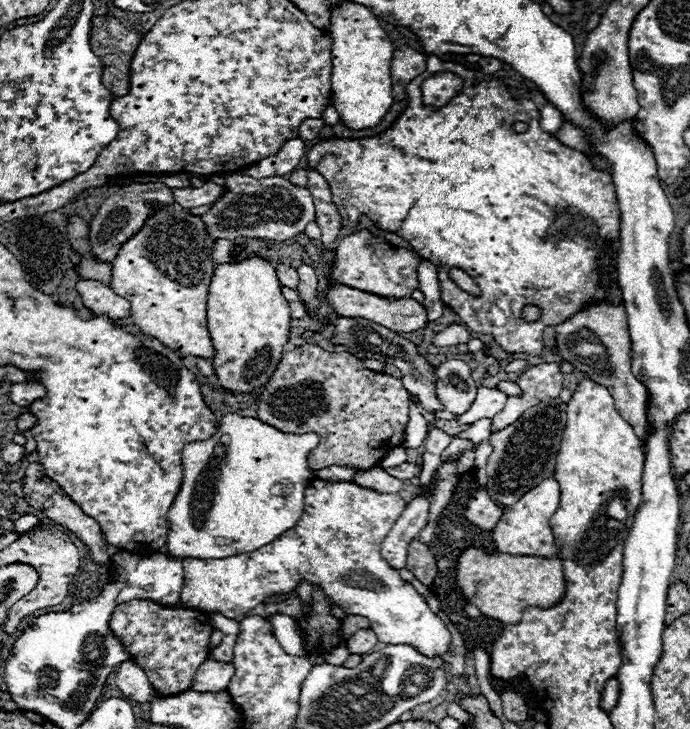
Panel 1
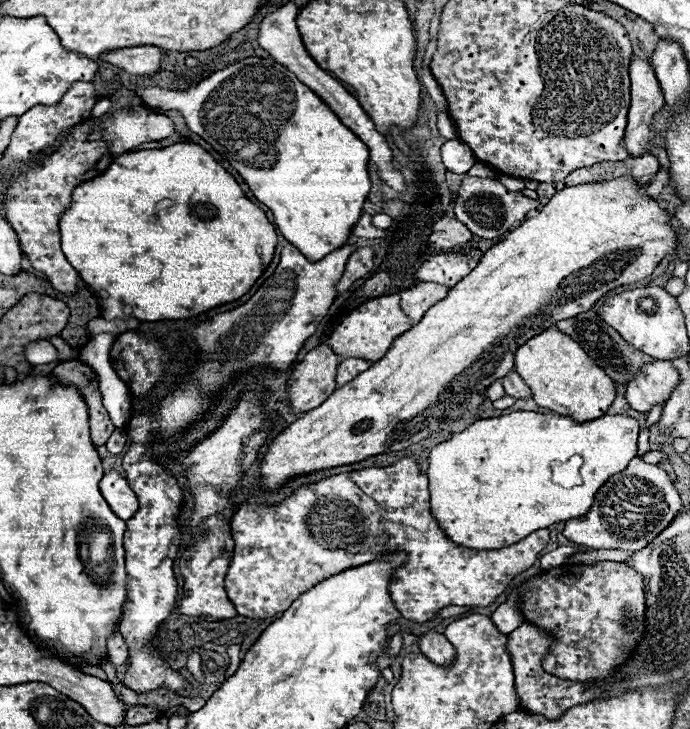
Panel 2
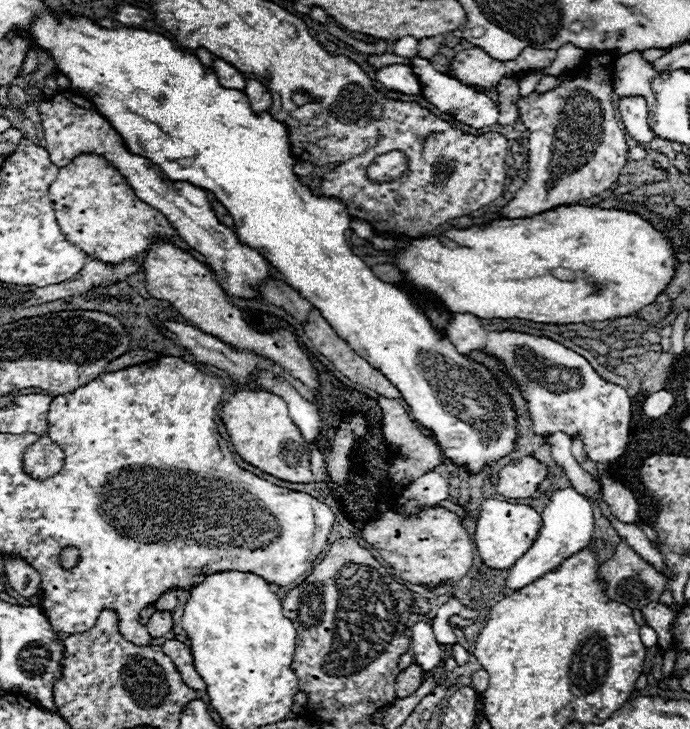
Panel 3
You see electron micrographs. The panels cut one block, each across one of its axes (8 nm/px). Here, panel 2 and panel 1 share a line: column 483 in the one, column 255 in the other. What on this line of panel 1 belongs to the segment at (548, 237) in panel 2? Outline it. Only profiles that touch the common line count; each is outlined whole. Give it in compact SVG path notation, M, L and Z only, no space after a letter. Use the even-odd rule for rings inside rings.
M258 256L246 258L236 264L220 264L214 270L208 290L208 332L214 346L212 366L218 382L232 394L254 394L258 392L276 372L282 352L290 340L290 306L280 292L280 282L274 274L274 266Z

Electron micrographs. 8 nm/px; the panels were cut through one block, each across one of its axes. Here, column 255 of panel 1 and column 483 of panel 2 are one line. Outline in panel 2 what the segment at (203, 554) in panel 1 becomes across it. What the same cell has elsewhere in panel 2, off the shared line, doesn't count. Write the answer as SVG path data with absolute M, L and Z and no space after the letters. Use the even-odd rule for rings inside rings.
M512 412L498 418L480 418L464 432L438 444L430 452L428 480L432 514L444 534L472 550L500 550L524 540L540 528L586 514L596 492L636 456L638 422L630 416L604 414L592 422L574 422L570 416Z

